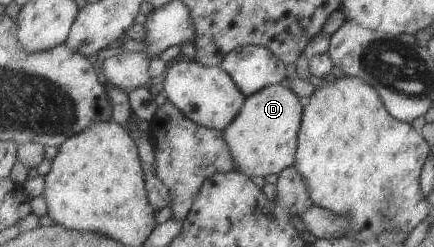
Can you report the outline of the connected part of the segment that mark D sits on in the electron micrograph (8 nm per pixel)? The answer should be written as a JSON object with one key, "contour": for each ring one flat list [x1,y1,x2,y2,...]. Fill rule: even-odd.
{"contour":[[280,84,263,87,256,94,245,96,242,111,225,129,237,169,245,176,264,177,280,173,285,167,292,166,297,153,297,131,301,125,304,107,289,88]]}

